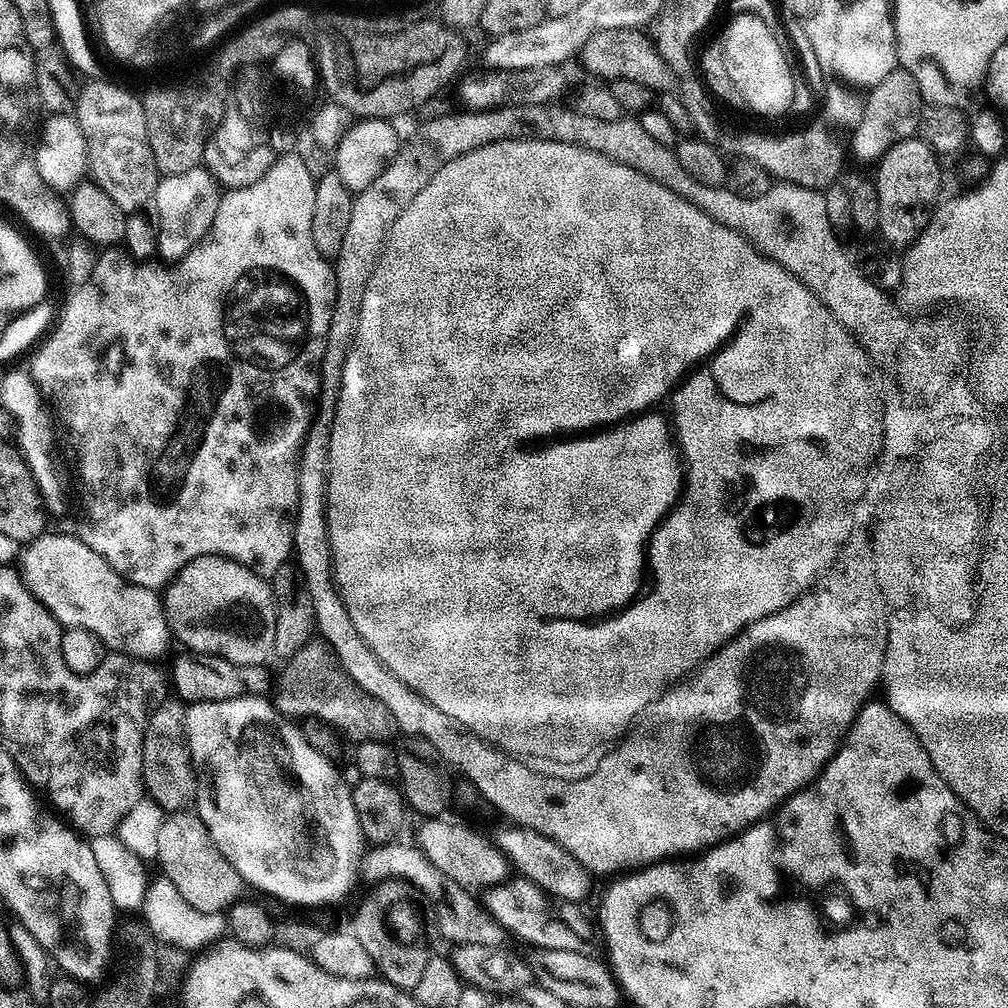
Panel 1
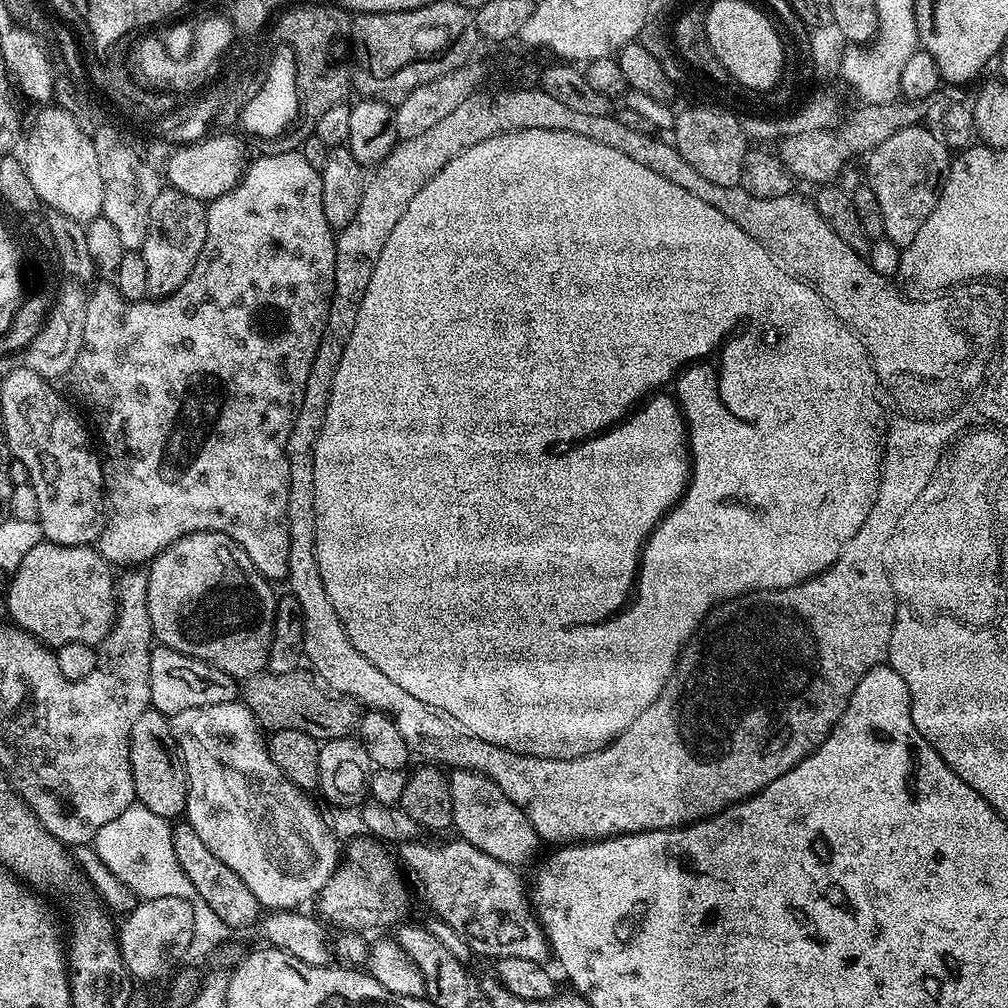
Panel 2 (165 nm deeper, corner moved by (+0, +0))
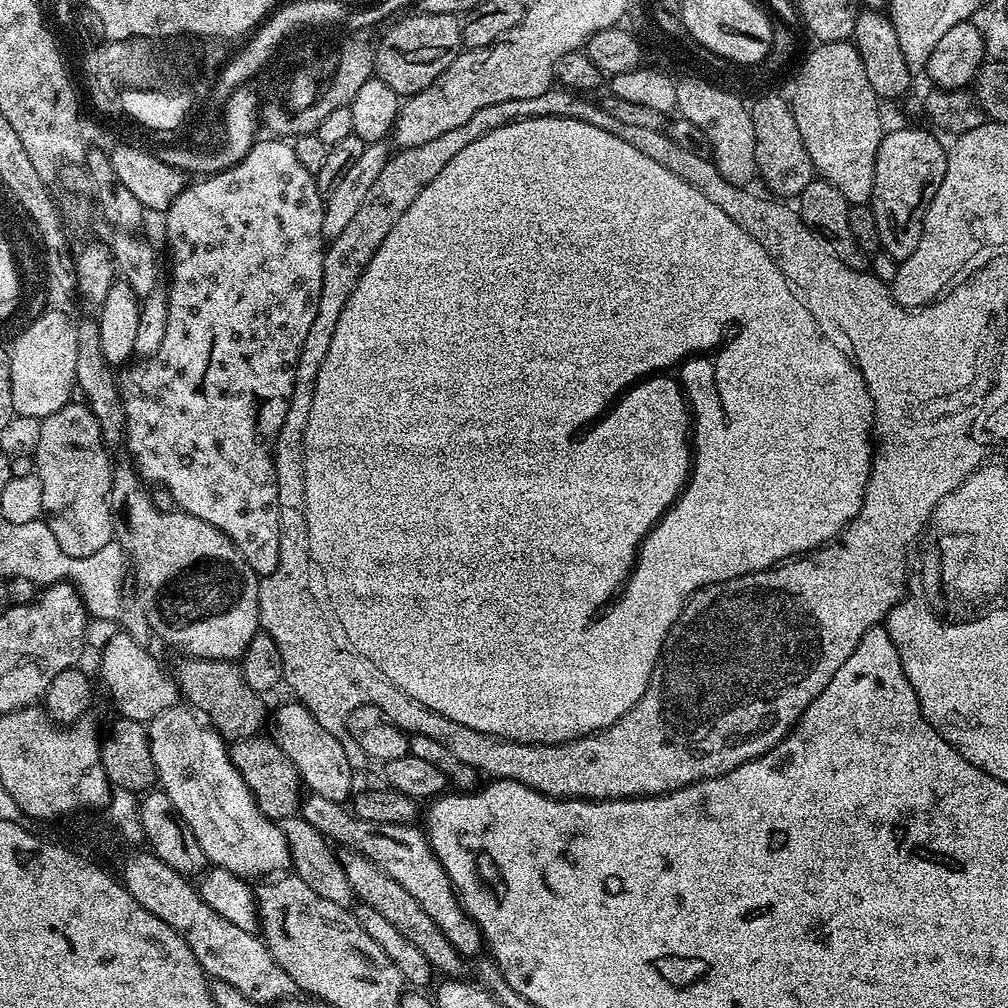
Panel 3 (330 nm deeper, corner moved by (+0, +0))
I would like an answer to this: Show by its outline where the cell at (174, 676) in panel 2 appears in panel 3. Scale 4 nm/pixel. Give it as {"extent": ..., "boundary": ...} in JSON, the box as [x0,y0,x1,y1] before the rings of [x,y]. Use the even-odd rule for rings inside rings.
{"extent":[100,632,178,722],"boundary":[[[124,632],[109,638],[100,656],[100,676],[121,717],[151,722],[158,714],[162,714],[162,710],[177,707],[178,689],[173,673],[167,672],[142,645],[136,644],[134,637]]]}

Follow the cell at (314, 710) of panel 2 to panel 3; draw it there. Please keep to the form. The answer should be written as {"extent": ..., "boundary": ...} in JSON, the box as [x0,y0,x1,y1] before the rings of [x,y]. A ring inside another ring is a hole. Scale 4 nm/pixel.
{"extent":[174,657,270,741],"boundary":[[[185,657],[174,670],[179,693],[193,709],[204,715],[209,723],[224,737],[225,741],[241,740],[257,735],[265,727],[270,716],[270,708],[264,705],[265,697],[252,689],[241,672],[241,667],[233,661],[198,659]]]}

